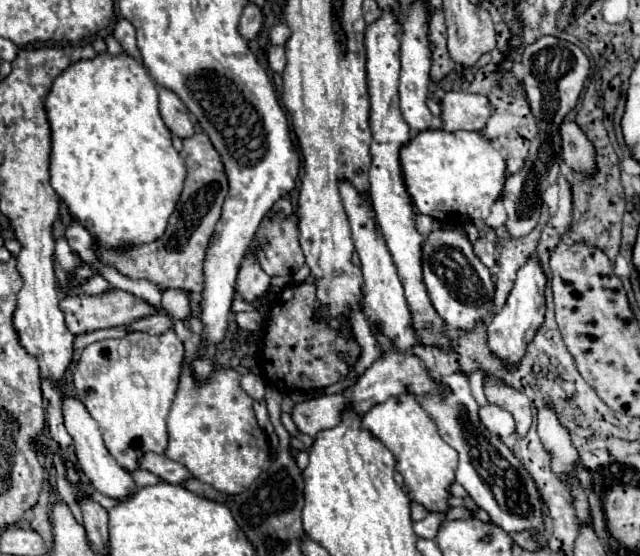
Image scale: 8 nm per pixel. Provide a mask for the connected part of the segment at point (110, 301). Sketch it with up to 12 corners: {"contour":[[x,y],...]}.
{"contour":[[128,292],[64,296],[72,334],[124,326],[154,308]]}

